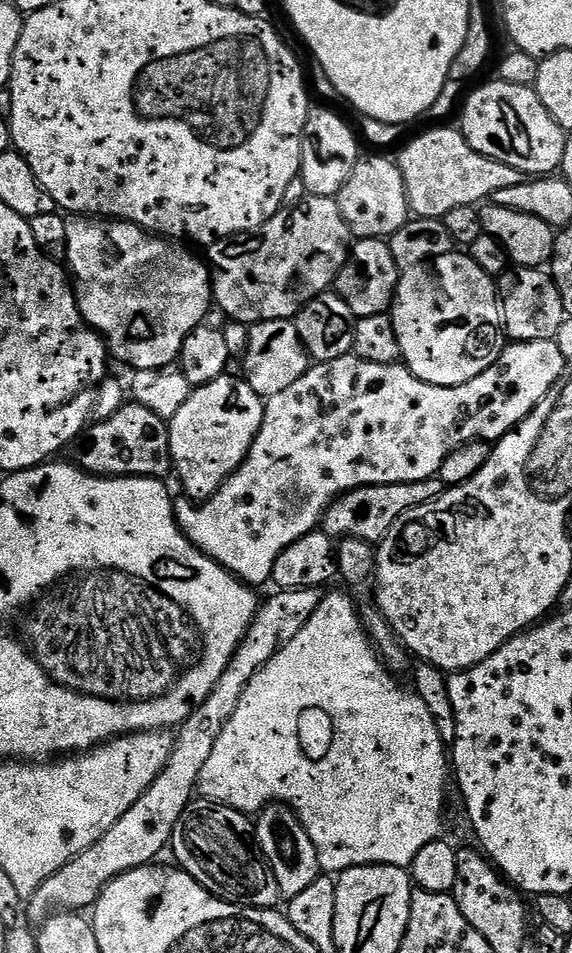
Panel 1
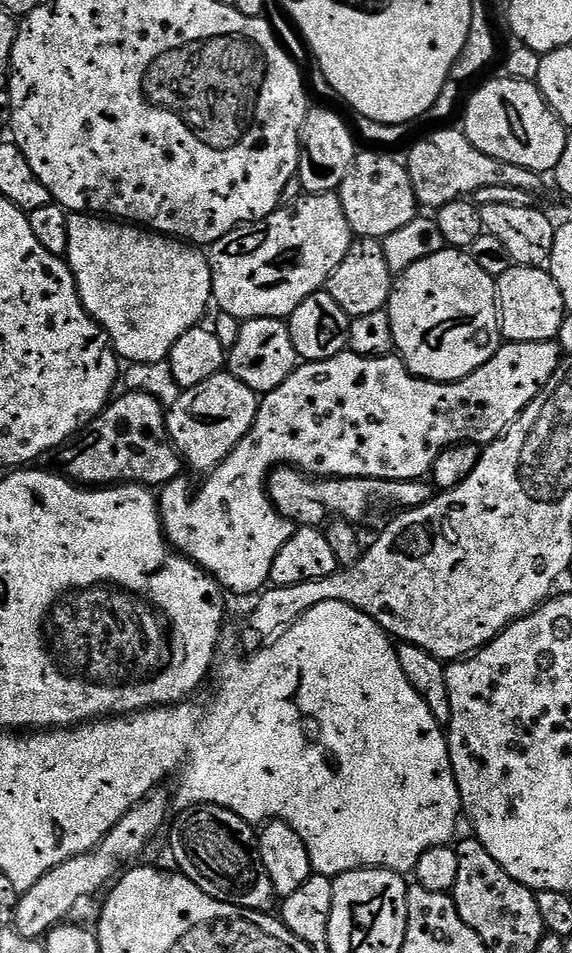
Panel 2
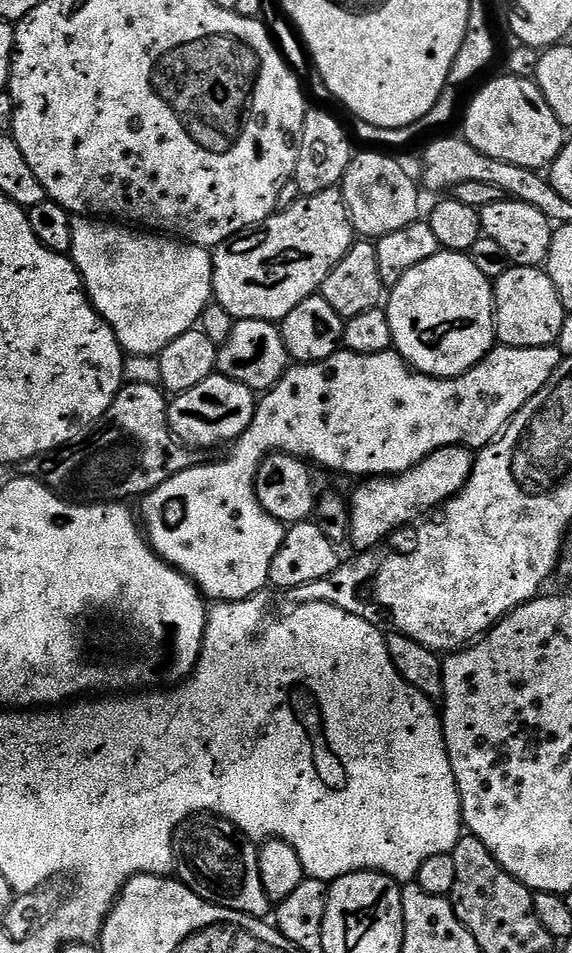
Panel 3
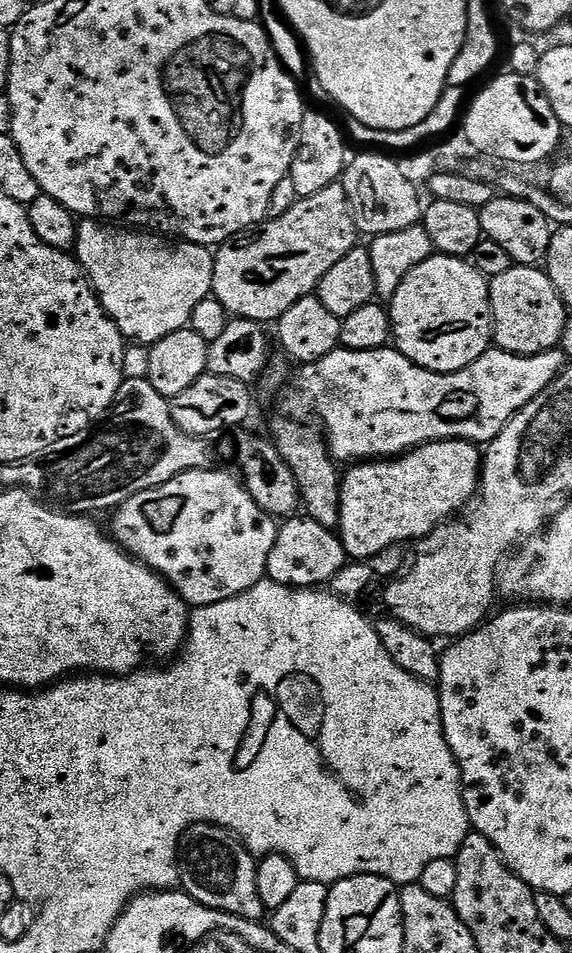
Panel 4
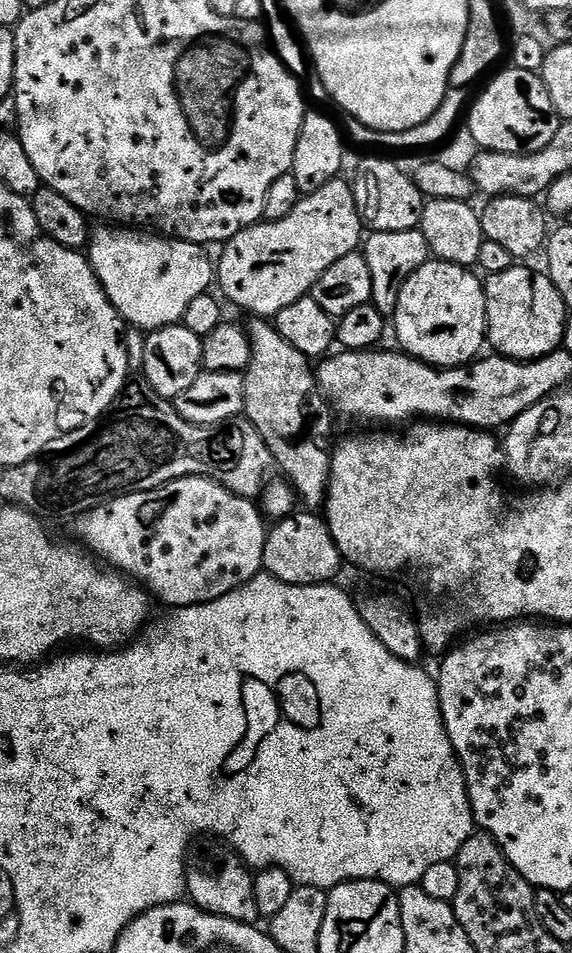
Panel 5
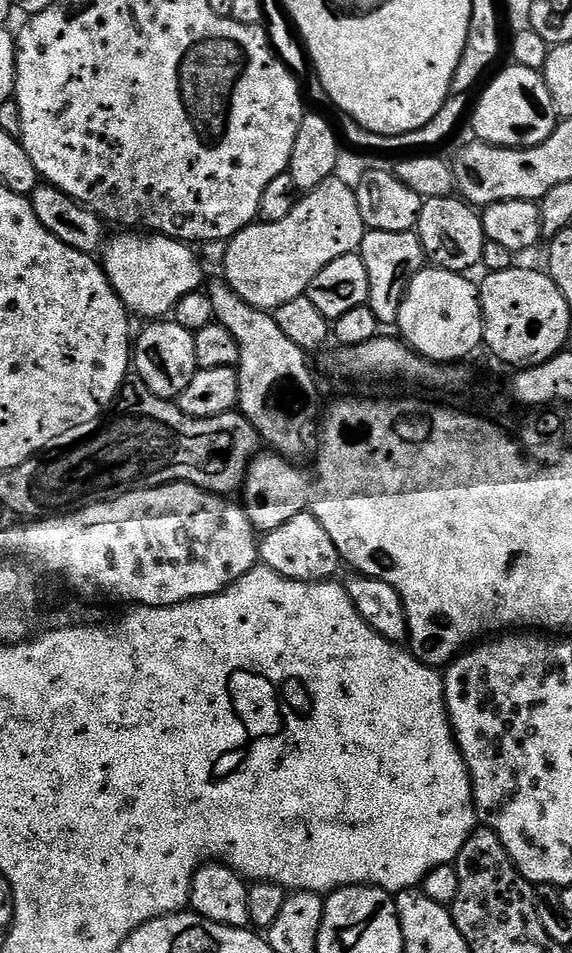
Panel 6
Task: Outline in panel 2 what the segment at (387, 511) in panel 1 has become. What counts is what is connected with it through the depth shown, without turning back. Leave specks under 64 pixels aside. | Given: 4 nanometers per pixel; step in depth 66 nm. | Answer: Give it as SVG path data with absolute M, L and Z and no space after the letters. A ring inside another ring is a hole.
M296 466L273 468L268 474L267 486L268 497L274 507L285 518L300 526L320 526L329 518L339 518L349 524L359 525L360 520L366 519L368 512L374 511L375 508L421 508L423 504L432 501L434 495L433 485L427 479L375 480L345 476L317 478Z

